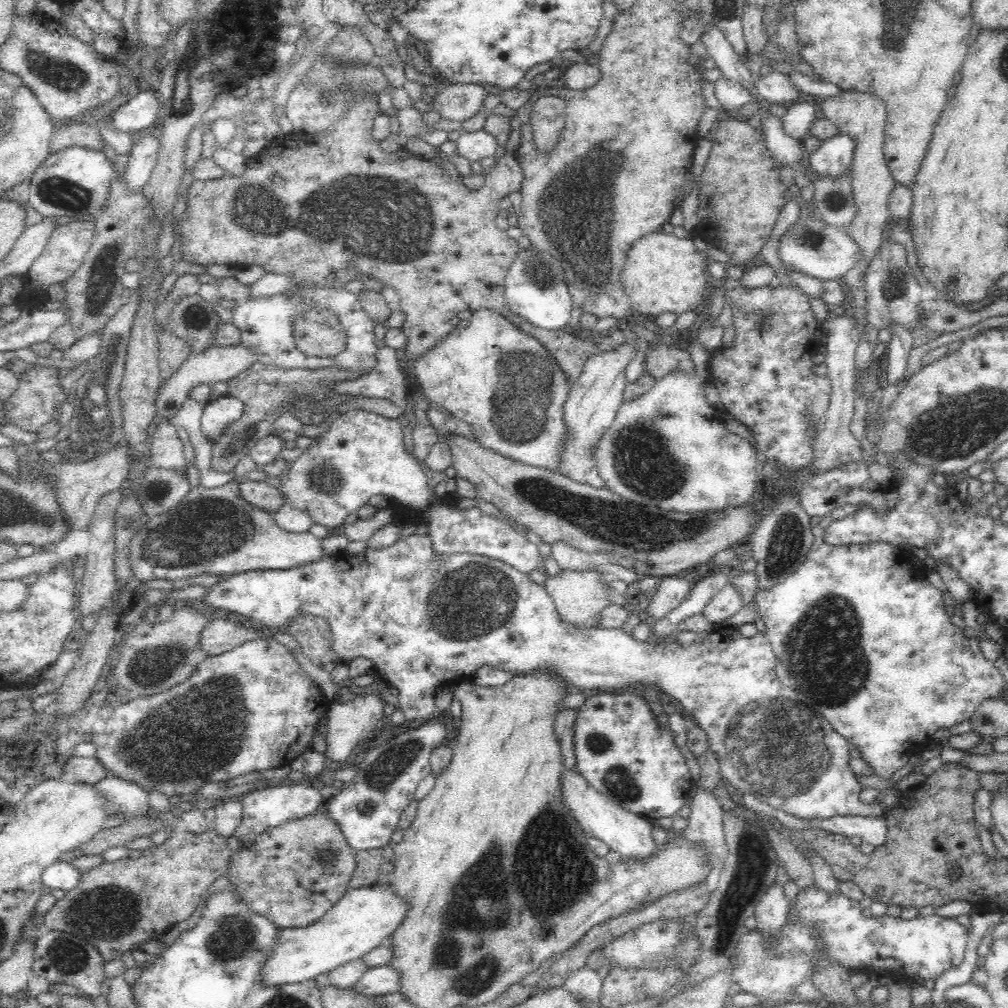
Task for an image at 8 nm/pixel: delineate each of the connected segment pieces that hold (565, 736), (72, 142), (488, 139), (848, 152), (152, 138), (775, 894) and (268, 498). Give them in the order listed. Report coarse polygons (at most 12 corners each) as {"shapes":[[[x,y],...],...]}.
{"shapes":[[[578,708],[555,718],[554,735],[562,747],[563,770],[574,771],[574,723]],[[65,123],[52,134],[49,155],[82,146],[104,153],[99,130]],[[484,130],[462,134],[457,155],[469,162],[501,151],[492,134]],[[846,133],[807,155],[815,175],[838,176],[853,164]],[[158,124],[140,133],[129,154],[126,183],[143,191],[158,160]],[[775,882],[755,906],[757,930],[776,934],[788,899]],[[246,478],[242,498],[266,512],[286,504],[279,489]]]}

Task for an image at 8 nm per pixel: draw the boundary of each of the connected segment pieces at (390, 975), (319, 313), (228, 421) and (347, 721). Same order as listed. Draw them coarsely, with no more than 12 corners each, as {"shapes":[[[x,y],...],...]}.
{"shapes":[[[391,964],[368,969],[352,987],[379,997],[399,992],[399,970]],[[328,309],[294,320],[293,337],[308,356],[333,357],[347,334]],[[227,394],[203,406],[202,436],[213,444],[242,418],[242,400]],[[378,696],[330,703],[325,761],[355,761],[383,718]]]}

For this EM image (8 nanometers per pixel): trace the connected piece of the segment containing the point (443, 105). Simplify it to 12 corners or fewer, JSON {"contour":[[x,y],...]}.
{"contour":[[441,85],[430,100],[442,119],[464,122],[482,110],[482,85]]}

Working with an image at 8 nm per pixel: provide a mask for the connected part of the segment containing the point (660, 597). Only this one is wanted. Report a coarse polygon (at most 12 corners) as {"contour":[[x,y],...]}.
{"contour":[[678,575],[663,577],[646,619],[663,618],[688,598],[693,585]]}

